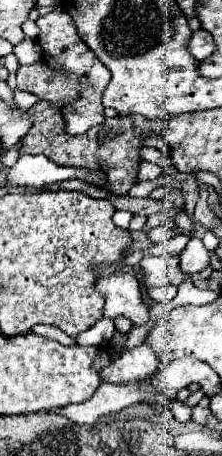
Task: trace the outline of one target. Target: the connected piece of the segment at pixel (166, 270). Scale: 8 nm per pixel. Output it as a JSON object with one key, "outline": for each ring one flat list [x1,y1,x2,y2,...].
{"outline":[[145,256,141,260,145,288,179,286,187,276,179,268,179,256]]}

